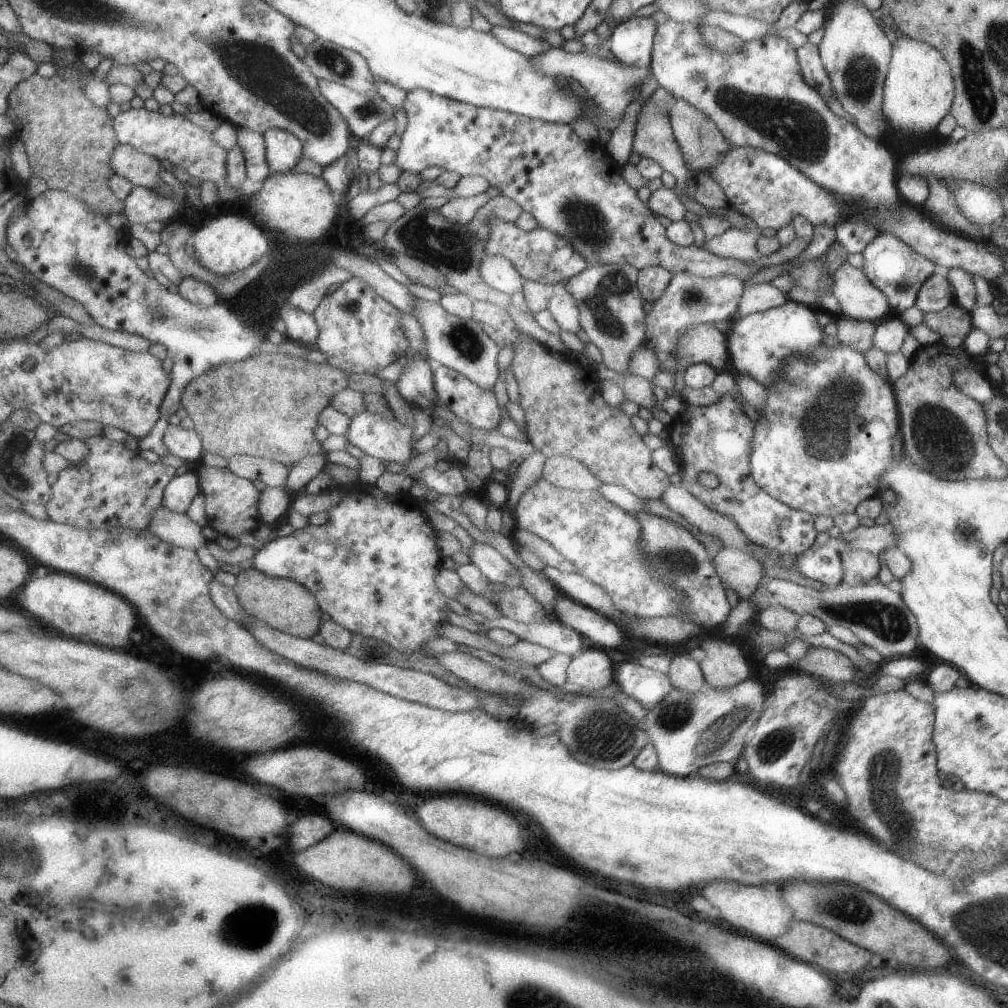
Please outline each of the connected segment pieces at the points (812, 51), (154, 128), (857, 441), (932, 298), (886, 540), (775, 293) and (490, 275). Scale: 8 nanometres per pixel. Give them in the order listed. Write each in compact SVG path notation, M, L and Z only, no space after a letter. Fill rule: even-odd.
M807 42L803 46L796 47L796 55L802 79L813 87L825 102L830 96L834 98L830 80L823 68L817 46Z
M130 109L119 113L114 118L114 127L117 138L121 143L130 144L138 151L150 154L159 159L167 159L173 166L183 168L191 178L198 178L199 182L211 180L220 194L219 202L238 200L244 204L251 202L252 196L241 195L228 183L228 152L221 148L213 138L212 132L196 126L187 120L184 114L173 113L171 116L163 116L161 112L141 109Z
M821 344L807 355L788 356L782 363L782 368L778 371L778 382L767 390L766 403L758 412L759 421L754 426L749 455L751 476L761 490L764 490L770 497L786 504L789 508L803 511L814 517L822 514L832 518L842 514L854 513L859 502L877 496L878 478L883 471L886 471L886 466L890 465L892 459L891 444L893 444L895 433L899 431L899 415L891 382L877 376L867 366L860 352L841 344L835 348L828 348L827 345Z
M935 273L919 287L914 302L922 313L936 313L951 304L953 296L949 281Z
M875 524L872 527L859 525L849 532L840 534L838 538L841 538L850 549L867 551L874 555L896 544L894 533L889 525Z
M759 283L742 290L737 310L739 317L744 317L770 308L780 307L787 300L786 294L776 287L769 283Z
M488 255L482 262L481 271L492 286L503 289L505 294L524 292L524 284L527 279L520 276L517 267L507 257Z

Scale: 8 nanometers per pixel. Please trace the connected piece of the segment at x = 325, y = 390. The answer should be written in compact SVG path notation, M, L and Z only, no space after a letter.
M257 353L248 359L210 368L193 379L184 388L182 406L195 422L196 431L202 436L205 453L213 453L226 459L235 455L251 455L290 468L307 456L325 456L321 442L315 438L315 427L320 425L319 413L332 404L337 394L349 388L364 393L386 394L386 382L377 375L349 375L327 362L316 364L283 353Z

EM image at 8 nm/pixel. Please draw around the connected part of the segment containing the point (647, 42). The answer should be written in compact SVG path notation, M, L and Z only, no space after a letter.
M633 17L625 19L611 28L612 33L607 40L609 50L615 60L632 67L649 68L653 37L656 33L656 23L651 17Z

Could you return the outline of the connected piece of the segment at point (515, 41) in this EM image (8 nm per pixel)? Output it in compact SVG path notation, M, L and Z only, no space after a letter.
M495 25L492 26L489 32L493 33L504 45L515 49L529 58L534 58L534 56L551 48L545 40L539 40L534 36L529 36L526 32L515 27Z

